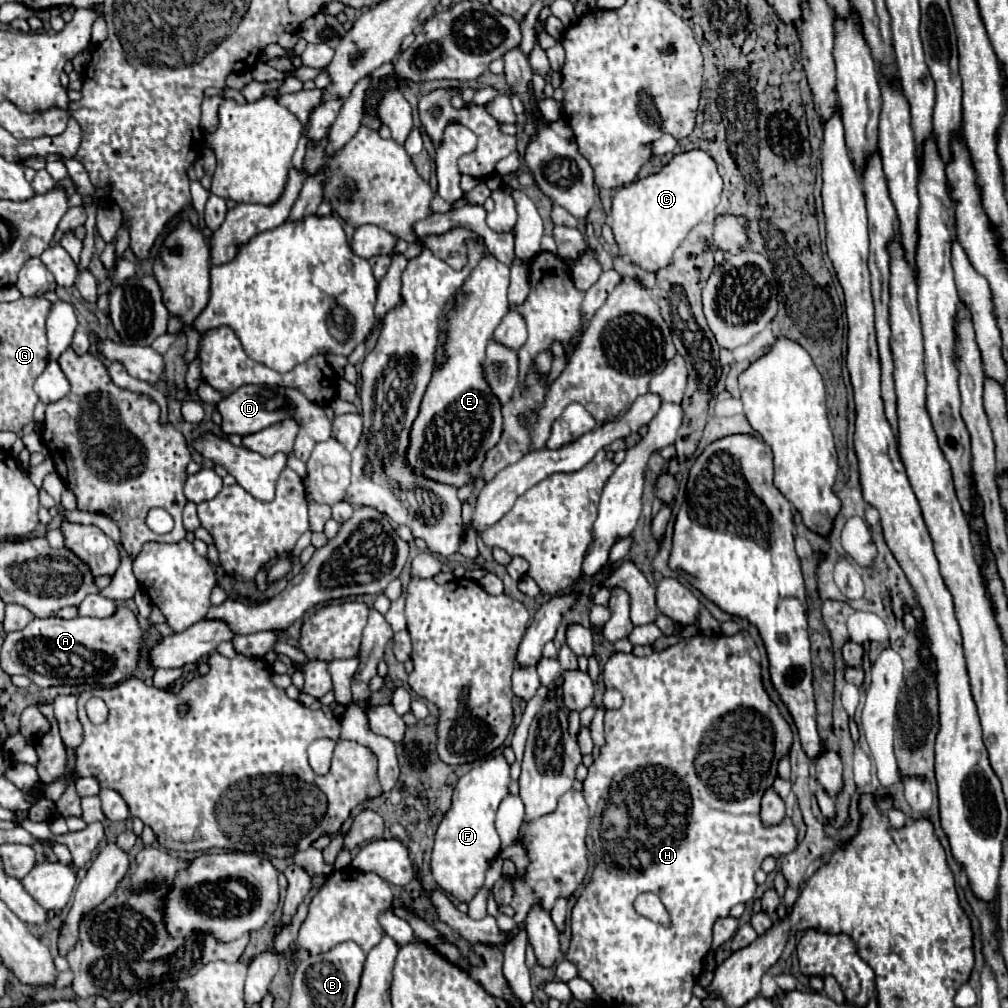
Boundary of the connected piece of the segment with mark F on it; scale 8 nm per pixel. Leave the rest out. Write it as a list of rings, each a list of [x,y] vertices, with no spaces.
[[[498,754],[482,760],[458,780],[452,796],[452,806],[436,830],[432,850],[432,876],[446,894],[456,896],[460,902],[470,902],[474,898],[474,894],[484,884],[490,864],[500,854],[500,838],[494,828],[494,816],[502,798],[508,796],[508,786],[510,766],[506,758]]]

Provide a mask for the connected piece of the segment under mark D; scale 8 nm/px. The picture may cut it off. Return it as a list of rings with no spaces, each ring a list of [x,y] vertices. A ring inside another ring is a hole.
[[[252,384],[252,386],[240,386],[238,390],[234,390],[232,394],[224,396],[222,402],[216,404],[218,406],[218,412],[222,416],[222,432],[226,436],[230,434],[240,434],[240,436],[246,436],[246,434],[254,434],[254,432],[260,432],[284,418],[294,418],[300,422],[300,432],[296,438],[296,458],[300,458],[302,462],[308,460],[312,448],[322,442],[322,440],[328,440],[330,434],[332,434],[332,424],[330,420],[326,418],[322,406],[310,402],[300,390],[296,388],[282,388],[282,386],[266,386],[266,384]]]

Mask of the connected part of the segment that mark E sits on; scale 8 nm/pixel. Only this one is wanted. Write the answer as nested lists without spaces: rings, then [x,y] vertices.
[[[486,254],[462,284],[462,296],[458,296],[456,308],[448,314],[448,362],[434,370],[420,414],[410,430],[410,466],[418,474],[456,488],[478,476],[484,454],[500,440],[502,432],[500,402],[492,396],[484,380],[482,362],[486,342],[492,338],[494,328],[510,308],[506,298],[508,274],[510,268],[506,264],[498,262],[492,254]]]

